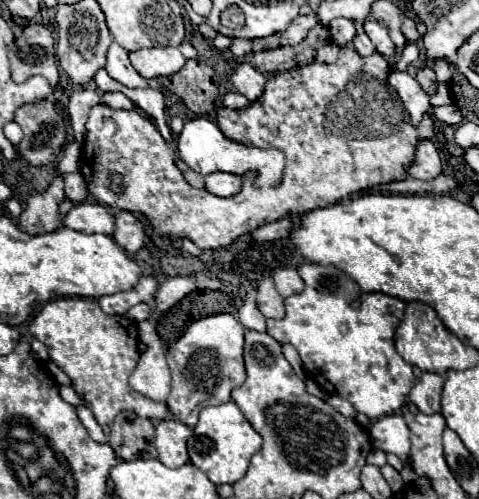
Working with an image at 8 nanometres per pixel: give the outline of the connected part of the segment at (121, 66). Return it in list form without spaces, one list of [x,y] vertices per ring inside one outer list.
[[[117,42],[111,44],[109,52],[107,52],[107,64],[105,70],[109,72],[109,76],[117,82],[121,82],[127,88],[153,88],[161,94],[167,94],[167,88],[161,86],[155,78],[143,78],[129,62],[127,50],[121,48]]]

